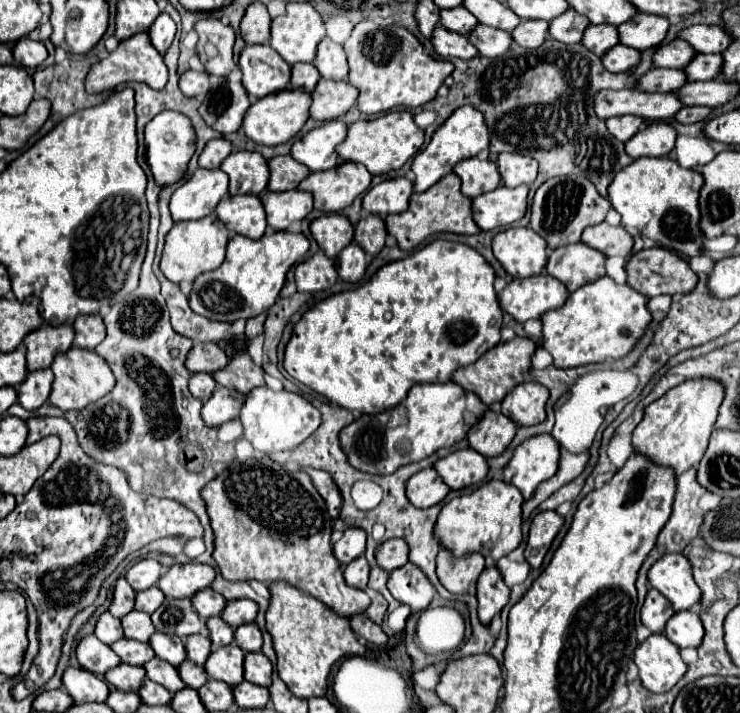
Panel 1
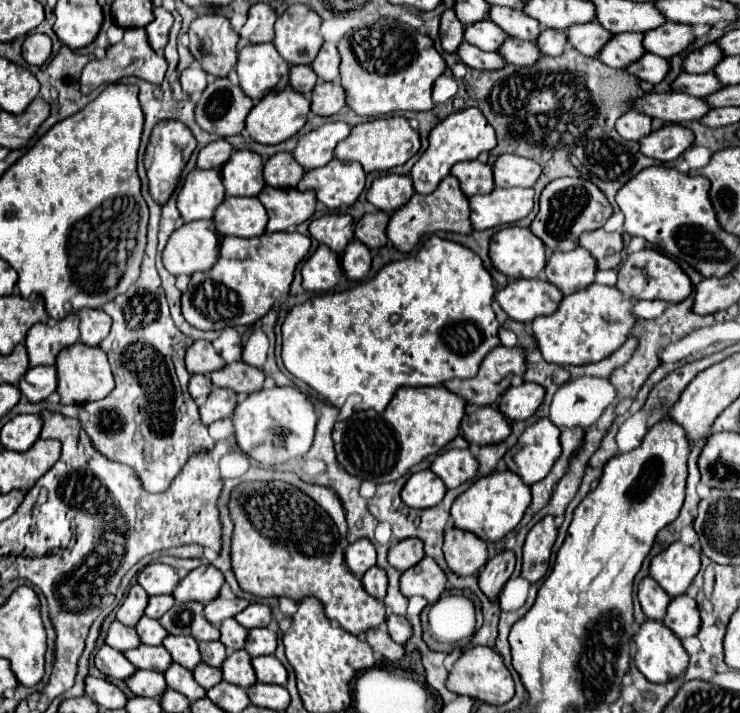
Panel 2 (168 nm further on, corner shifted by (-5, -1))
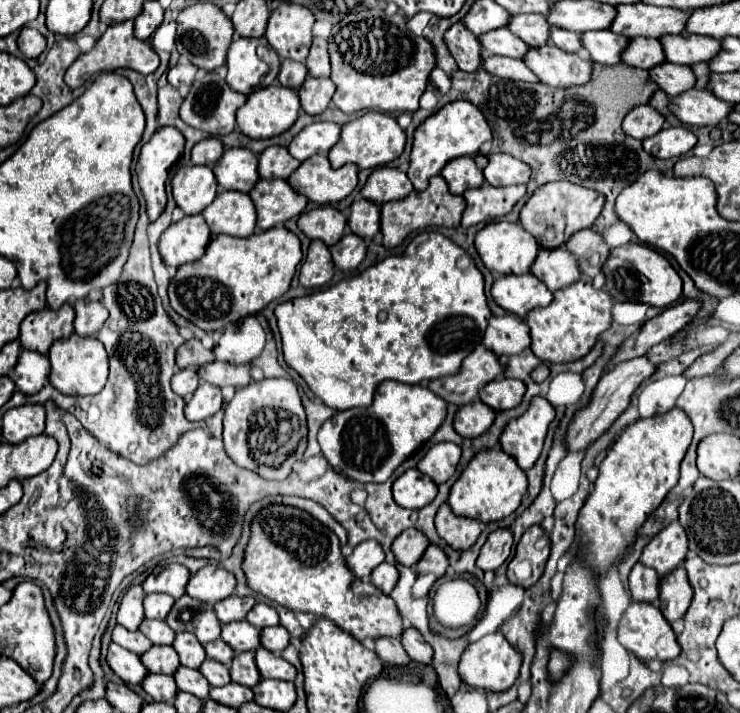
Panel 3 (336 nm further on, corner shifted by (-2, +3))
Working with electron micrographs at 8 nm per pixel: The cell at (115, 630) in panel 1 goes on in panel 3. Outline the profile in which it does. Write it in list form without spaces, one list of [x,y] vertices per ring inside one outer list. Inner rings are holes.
[[[116,624],[114,630],[112,630],[112,642],[120,644],[122,648],[132,650],[136,654],[142,654],[142,652],[146,652],[152,646],[152,642],[142,632],[138,632],[138,630],[130,632],[130,630],[122,628],[120,624]]]

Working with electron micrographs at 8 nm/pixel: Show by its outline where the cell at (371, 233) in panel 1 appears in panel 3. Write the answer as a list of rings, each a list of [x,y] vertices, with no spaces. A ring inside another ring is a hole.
[[[364,198],[354,200],[350,206],[348,226],[360,238],[374,238],[380,232],[380,208]]]

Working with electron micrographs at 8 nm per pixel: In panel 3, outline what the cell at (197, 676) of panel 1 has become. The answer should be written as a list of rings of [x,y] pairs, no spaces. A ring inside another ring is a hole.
[[[204,660],[200,666],[202,676],[208,680],[210,686],[224,686],[230,682],[230,672],[224,664],[218,664],[214,660]]]

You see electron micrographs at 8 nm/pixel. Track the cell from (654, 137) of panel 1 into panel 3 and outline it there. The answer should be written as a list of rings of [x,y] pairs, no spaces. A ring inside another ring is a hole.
[[[684,126],[664,128],[658,134],[642,140],[642,146],[648,154],[656,158],[676,158],[684,156],[688,150],[696,146],[696,136],[690,128]]]

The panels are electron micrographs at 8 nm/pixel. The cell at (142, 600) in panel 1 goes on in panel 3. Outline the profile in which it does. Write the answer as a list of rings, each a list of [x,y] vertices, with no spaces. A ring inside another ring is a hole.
[[[146,594],[144,598],[144,612],[146,618],[156,618],[156,620],[164,620],[170,612],[174,604],[172,596],[164,596],[164,594]]]

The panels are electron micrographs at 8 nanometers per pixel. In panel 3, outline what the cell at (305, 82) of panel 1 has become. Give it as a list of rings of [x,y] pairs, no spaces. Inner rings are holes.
[[[282,60],[282,68],[278,74],[278,82],[286,88],[298,90],[300,84],[308,78],[308,68],[302,62],[294,62],[294,60]]]

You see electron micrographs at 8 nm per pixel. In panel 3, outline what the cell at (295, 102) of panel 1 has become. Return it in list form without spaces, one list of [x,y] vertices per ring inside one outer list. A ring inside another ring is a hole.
[[[272,84],[266,88],[260,88],[256,92],[252,92],[252,96],[248,96],[246,104],[238,110],[238,126],[242,130],[242,134],[246,134],[248,138],[274,138],[282,132],[286,132],[298,118],[300,114],[300,98],[292,88],[284,88],[280,84]]]

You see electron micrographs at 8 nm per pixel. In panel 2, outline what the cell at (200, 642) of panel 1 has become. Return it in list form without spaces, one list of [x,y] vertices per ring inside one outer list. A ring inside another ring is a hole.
[[[199,642],[199,650],[203,656],[203,662],[209,666],[221,666],[223,660],[227,658],[227,648],[223,642]]]

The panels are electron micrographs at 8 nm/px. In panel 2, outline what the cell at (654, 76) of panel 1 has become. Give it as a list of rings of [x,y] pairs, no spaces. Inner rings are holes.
[[[709,72],[709,74],[681,74],[675,82],[673,82],[673,90],[679,90],[679,92],[685,92],[685,94],[691,94],[691,96],[699,96],[699,98],[705,98],[705,96],[711,96],[715,92],[719,92],[723,88],[723,84],[719,82],[719,78]]]

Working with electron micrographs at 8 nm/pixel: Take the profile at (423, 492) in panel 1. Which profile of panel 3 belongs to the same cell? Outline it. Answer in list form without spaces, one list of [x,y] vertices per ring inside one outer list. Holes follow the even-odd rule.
[[[412,468],[406,470],[400,478],[396,478],[392,490],[394,490],[394,500],[400,506],[416,510],[416,508],[424,508],[436,498],[438,486],[434,484],[434,480],[418,472],[418,468]]]

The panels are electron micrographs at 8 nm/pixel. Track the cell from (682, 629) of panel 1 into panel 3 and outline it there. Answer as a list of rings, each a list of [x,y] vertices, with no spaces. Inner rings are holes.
[[[680,566],[676,572],[664,576],[660,580],[660,610],[664,618],[672,624],[682,620],[692,602],[692,586],[686,578],[684,568]]]

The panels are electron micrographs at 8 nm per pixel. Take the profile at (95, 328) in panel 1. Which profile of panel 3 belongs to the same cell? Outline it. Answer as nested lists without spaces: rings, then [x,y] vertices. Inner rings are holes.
[[[90,298],[78,300],[74,304],[76,320],[74,320],[74,332],[80,336],[96,336],[102,324],[108,318],[108,310],[102,302],[94,302]]]

